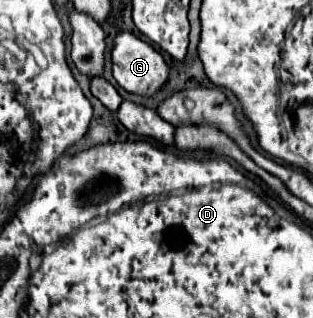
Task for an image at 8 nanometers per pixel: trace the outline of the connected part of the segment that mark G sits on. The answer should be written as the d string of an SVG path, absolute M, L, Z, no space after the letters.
M120 30L114 36L114 48L112 48L110 56L112 56L112 74L114 74L116 82L128 92L152 96L164 86L164 82L168 78L168 64L164 62L164 58L148 42L136 38L132 32Z

